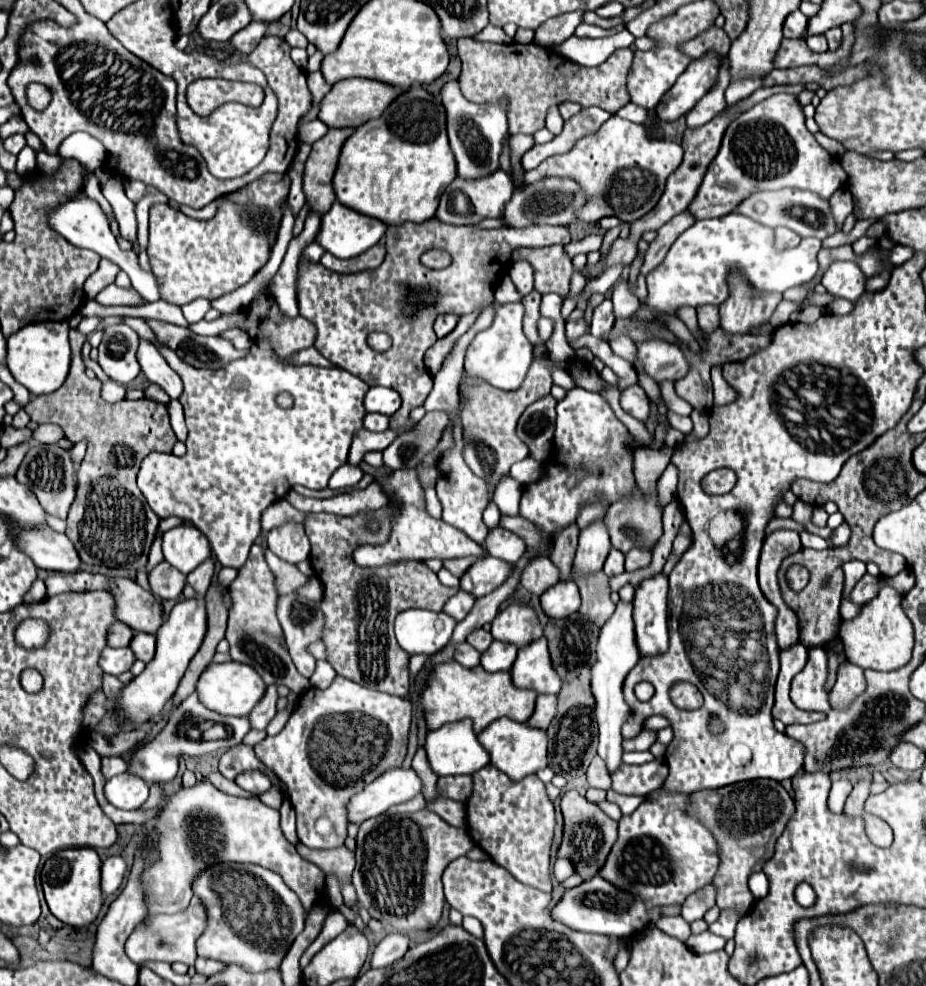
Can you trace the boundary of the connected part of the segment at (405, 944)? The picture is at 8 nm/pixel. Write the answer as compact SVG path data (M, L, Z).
M387 935L373 951L371 967L387 967L399 961L405 951L409 949L409 937L407 935Z

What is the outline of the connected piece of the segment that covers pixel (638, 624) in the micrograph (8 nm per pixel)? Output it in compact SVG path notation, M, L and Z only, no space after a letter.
M657 573L635 589L633 621L637 647L641 655L659 655L667 651L667 575Z

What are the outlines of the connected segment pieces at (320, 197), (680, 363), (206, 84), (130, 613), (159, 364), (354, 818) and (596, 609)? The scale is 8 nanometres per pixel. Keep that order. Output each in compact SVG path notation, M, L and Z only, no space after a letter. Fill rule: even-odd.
M329 129L325 137L311 145L303 171L303 193L309 209L315 213L327 213L335 201L331 179L337 167L339 151L349 133L353 133L353 129Z
M649 339L637 343L637 351L639 367L643 367L647 375L655 377L657 383L663 379L681 379L689 371L689 363L677 345Z
M197 79L187 89L187 101L199 115L209 115L217 105L237 101L257 107L263 101L263 89L253 83L227 79Z
M111 579L107 591L115 599L115 619L135 633L155 633L163 623L163 611L157 599L131 579Z
M141 341L137 359L141 365L141 371L145 373L149 383L159 385L171 399L179 399L183 393L183 383L181 377L169 367L165 357L147 341Z
M399 767L387 771L349 799L349 803L345 805L347 819L349 823L359 825L375 815L385 813L393 805L413 799L417 793L421 793L421 789L423 783L413 769Z
M597 573L597 575L591 575L591 577L577 577L575 583L581 591L581 607L579 607L579 613L583 617L587 617L593 625L597 627L603 627L603 623L613 615L615 611L615 603L611 603L609 595L609 585L607 585L607 575L605 573Z

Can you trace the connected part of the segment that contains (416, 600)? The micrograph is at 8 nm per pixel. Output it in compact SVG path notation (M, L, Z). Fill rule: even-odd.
M381 507L373 511L371 515L351 515L351 517L341 517L341 515L331 515L331 513L307 513L305 515L305 531L311 541L311 567L319 581L323 583L323 601L321 601L321 611L325 615L325 625L323 625L323 645L327 651L327 661L333 665L337 675L343 675L351 681L357 681L363 687L377 689L389 695L403 697L409 691L409 657L401 647L397 647L395 633L393 633L393 621L395 617L413 607L441 607L439 597L451 597L453 589L445 587L437 575L423 563L403 563L395 567L359 567L353 561L353 551L363 543L383 544L391 532L389 523L389 507ZM369 519L377 519L381 530L369 538L367 525Z

